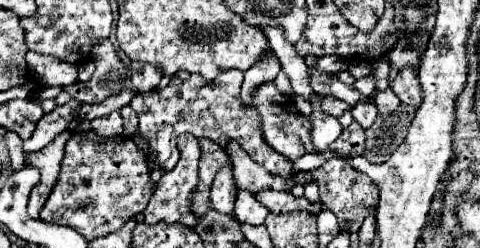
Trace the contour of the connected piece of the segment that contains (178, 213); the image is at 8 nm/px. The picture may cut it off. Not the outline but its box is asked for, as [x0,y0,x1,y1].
[145,134,199,228]

